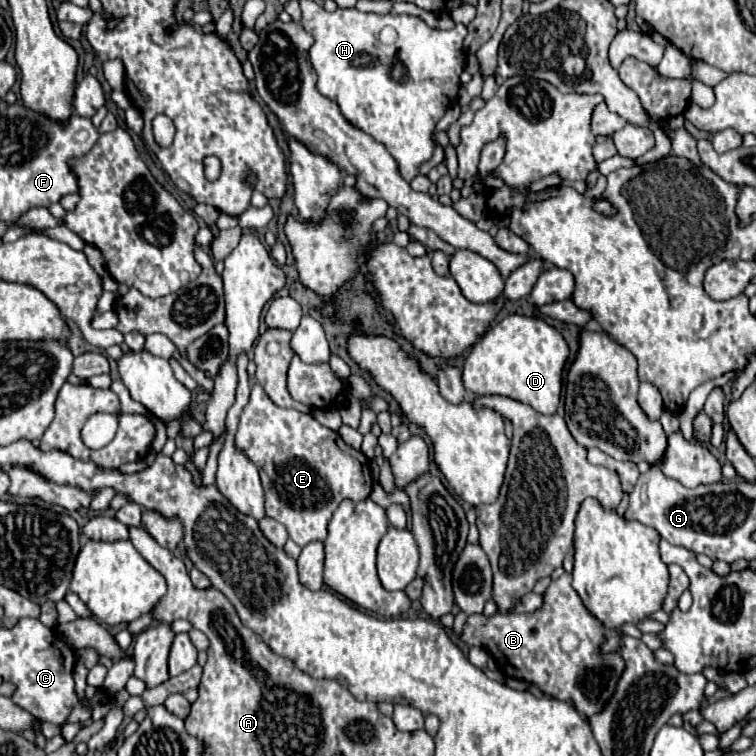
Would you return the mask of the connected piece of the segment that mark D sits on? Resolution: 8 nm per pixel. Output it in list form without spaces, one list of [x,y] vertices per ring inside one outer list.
[[[512,314],[492,326],[470,348],[462,368],[462,382],[468,394],[506,396],[532,406],[540,414],[554,414],[560,404],[566,358],[568,344],[556,328],[536,318]]]

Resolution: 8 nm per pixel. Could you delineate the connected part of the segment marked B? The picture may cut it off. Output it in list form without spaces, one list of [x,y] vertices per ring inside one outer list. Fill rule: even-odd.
[[[566,572],[548,586],[540,610],[532,614],[470,614],[460,638],[464,644],[468,644],[468,648],[480,646],[488,650],[506,678],[536,684],[542,692],[552,694],[558,700],[570,700],[584,716],[596,714],[602,710],[602,706],[606,706],[624,670],[624,662],[618,652],[600,654],[600,644],[606,640],[606,630],[598,626],[598,620],[592,614],[586,614],[586,606],[582,606],[582,600],[572,588],[572,574]],[[568,632],[580,640],[578,648],[572,652],[564,652],[560,648],[560,638]],[[592,672],[596,672],[596,684],[588,682]]]

